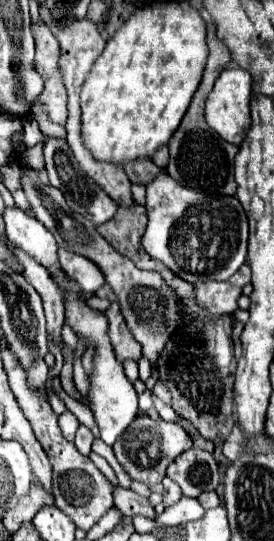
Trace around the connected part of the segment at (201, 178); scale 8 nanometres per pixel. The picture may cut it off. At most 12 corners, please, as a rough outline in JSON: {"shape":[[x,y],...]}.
{"shape":[[206,22],[208,64],[172,136],[168,176],[234,196],[238,146],[212,132],[204,104],[232,60]]}

